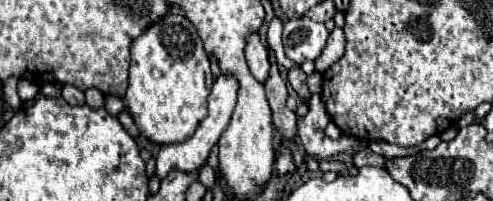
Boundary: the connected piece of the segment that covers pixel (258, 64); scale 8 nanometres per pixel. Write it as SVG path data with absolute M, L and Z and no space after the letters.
M254 32L246 38L246 62L250 66L250 72L252 76L258 80L258 82L264 82L266 80L266 72L270 70L270 62L268 62L268 50L266 46L260 42L260 36Z

